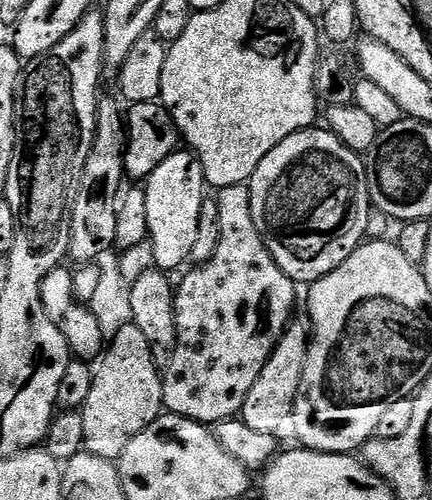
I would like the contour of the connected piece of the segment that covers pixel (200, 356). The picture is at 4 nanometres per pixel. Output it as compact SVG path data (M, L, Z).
M240 183L222 187L215 198L219 205L219 249L215 249L215 257L211 257L211 261L194 266L193 272L182 283L176 284L177 344L171 361L163 369L161 380L164 410L206 425L216 425L224 419L240 416L247 393L251 393L251 385L259 381L263 365L267 365L275 345L291 322L293 302L299 291L298 284L279 269L267 245L259 237L259 229L255 229L248 186Z

